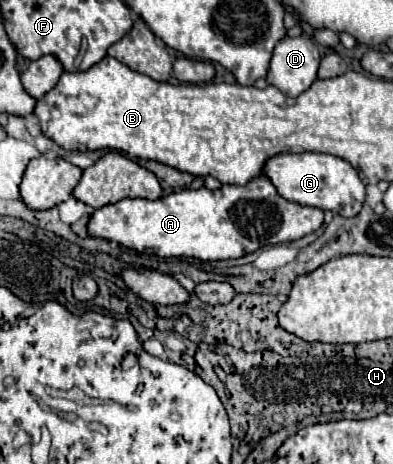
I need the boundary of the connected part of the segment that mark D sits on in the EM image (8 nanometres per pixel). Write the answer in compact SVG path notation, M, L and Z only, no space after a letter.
M283 37L273 49L265 79L287 97L301 95L317 79L319 59L321 55L311 37Z

